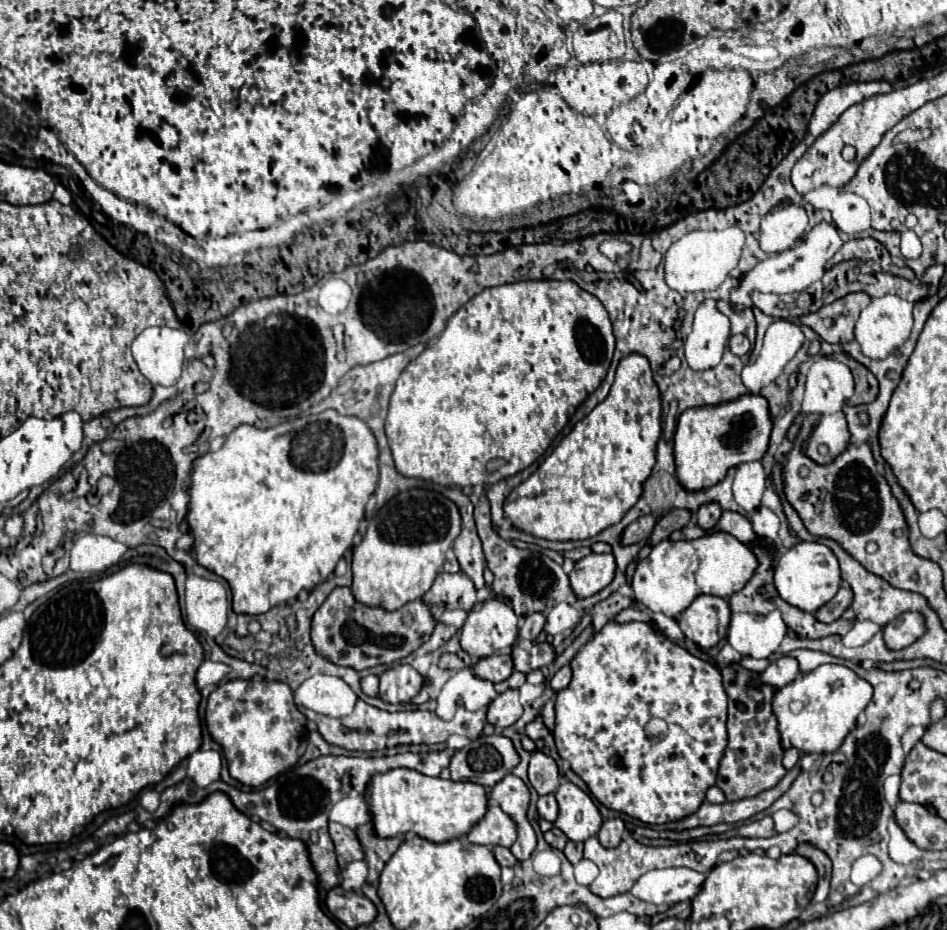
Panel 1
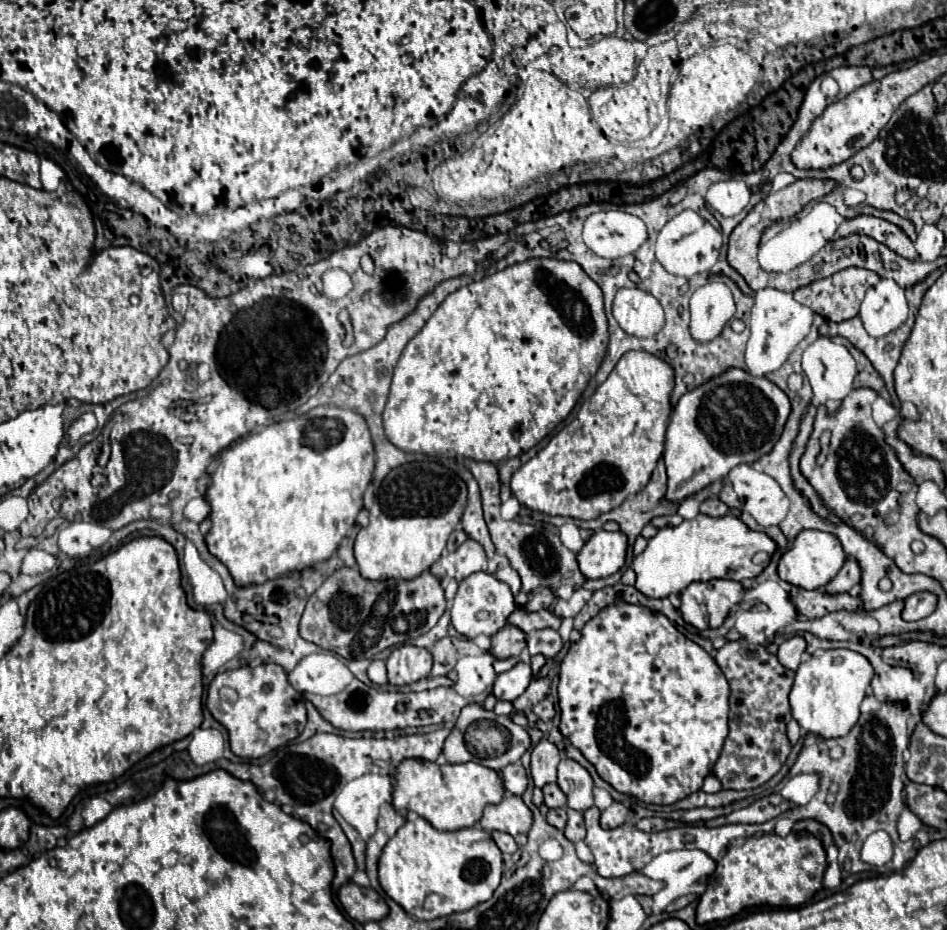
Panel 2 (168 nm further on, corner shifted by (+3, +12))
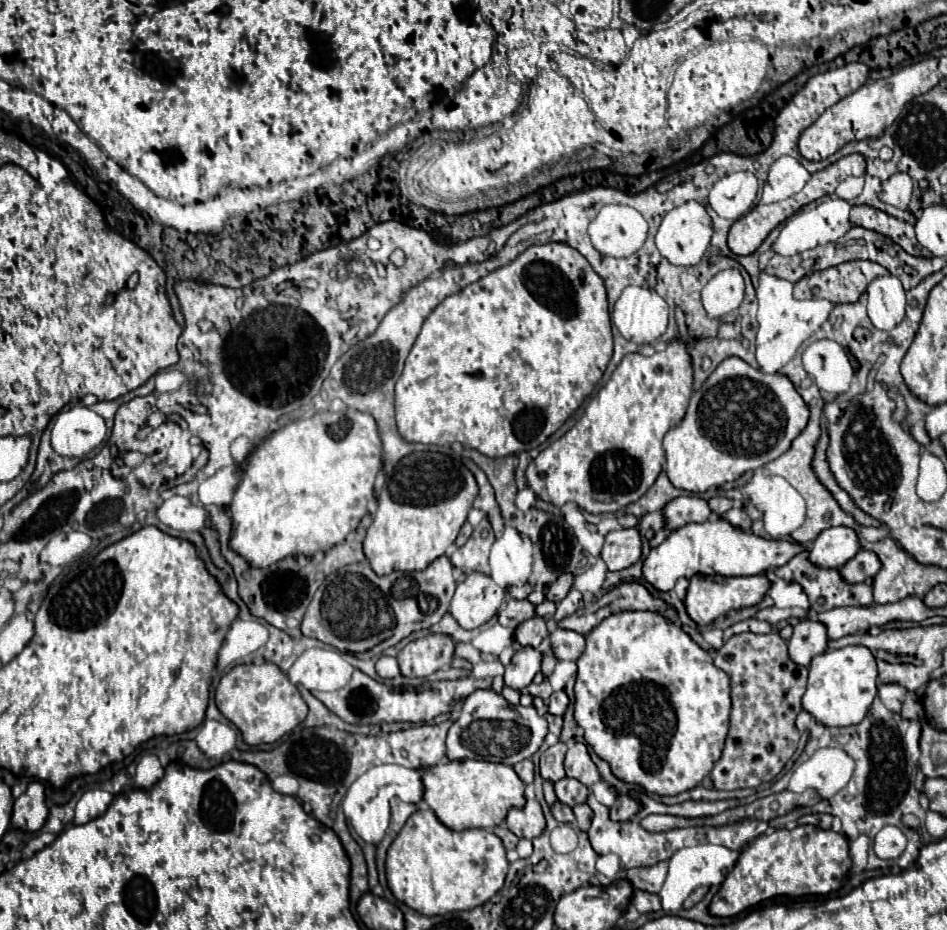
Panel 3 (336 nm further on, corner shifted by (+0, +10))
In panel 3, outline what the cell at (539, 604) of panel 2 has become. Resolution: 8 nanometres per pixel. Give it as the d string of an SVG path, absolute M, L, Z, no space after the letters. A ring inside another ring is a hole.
M560 575L548 589L546 589L546 599L548 601L554 601L554 603L560 603L566 593L570 591L572 587L572 575Z

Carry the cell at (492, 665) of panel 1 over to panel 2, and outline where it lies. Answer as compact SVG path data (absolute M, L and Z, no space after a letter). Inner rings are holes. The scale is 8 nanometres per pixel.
M505 625L501 633L493 635L493 647L491 653L499 659L507 659L513 655L519 655L525 649L525 633L517 629L515 625Z

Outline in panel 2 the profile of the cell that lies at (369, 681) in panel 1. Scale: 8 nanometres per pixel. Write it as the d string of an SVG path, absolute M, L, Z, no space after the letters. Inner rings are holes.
M371 661L369 665L369 679L375 683L375 685L385 685L387 683L387 667L385 667L385 661Z

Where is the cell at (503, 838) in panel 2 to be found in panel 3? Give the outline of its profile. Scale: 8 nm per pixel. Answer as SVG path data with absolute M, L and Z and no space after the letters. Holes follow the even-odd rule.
M498 825L498 827L494 827L494 833L502 839L502 843L504 843L506 849L514 849L514 847L516 847L518 837L516 837L516 835L506 827L506 825Z

